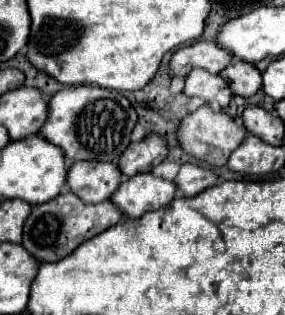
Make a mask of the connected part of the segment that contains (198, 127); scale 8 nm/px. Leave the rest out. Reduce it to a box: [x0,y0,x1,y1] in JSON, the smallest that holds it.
[179,104,247,168]

